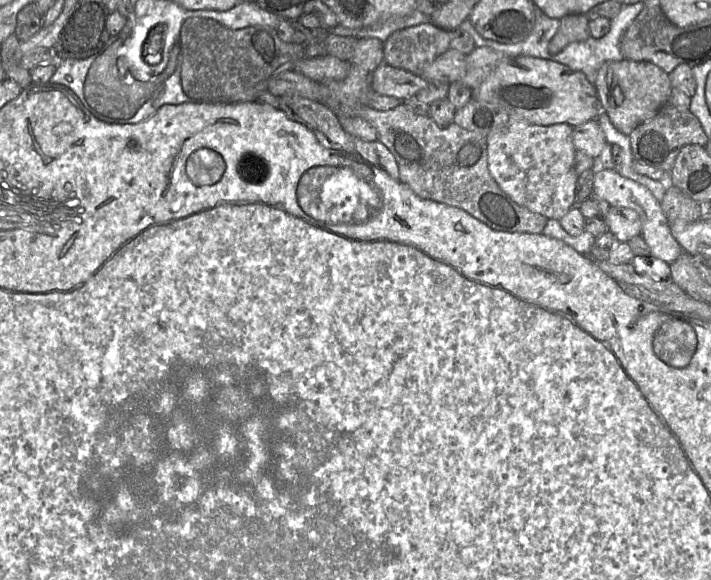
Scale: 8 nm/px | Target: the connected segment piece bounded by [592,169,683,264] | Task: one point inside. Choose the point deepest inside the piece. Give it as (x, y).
(609, 185)

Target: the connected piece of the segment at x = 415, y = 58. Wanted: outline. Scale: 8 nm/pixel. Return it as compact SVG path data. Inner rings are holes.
M429 18L418 25L399 29L384 41L384 63L418 75L450 49L451 32L439 28Z

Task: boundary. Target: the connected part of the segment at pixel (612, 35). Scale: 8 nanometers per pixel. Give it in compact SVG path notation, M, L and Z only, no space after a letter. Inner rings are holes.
M644 1L623 5L620 12L614 18L610 19L610 30L603 37L594 38L590 36L587 40L570 43L559 53L551 54L552 59L548 57L541 57L541 59L552 60L566 65L574 71L582 72L589 82L595 85L598 71L604 63L620 61L624 58L620 49L621 37L643 7Z

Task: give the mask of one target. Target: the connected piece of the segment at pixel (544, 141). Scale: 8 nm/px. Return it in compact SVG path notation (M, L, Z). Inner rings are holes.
M509 116L508 126L502 131L492 132L486 136L487 152L488 152L488 167L491 176L495 179L499 187L517 204L526 207L532 212L541 214L548 219L560 220L566 215L571 208L576 206L576 185L579 176L575 172L574 159L576 156L576 148L573 143L573 127L568 124L557 124L550 126L539 126L530 124L524 120L512 120Z

